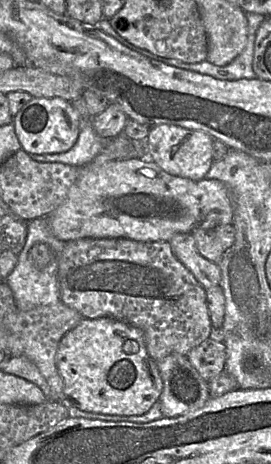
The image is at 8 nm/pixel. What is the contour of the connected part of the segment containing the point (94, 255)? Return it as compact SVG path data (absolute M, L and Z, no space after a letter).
M127 238L76 239L64 242L64 247L59 253L56 254L56 258L57 280L61 302L78 311L84 318L97 319L102 317L110 317L140 329L144 336L147 352L153 360L161 360L174 353L186 356L191 349L198 346L210 337L212 332L212 323L207 305L206 290L196 280L193 274L177 259L169 242L141 242Z

